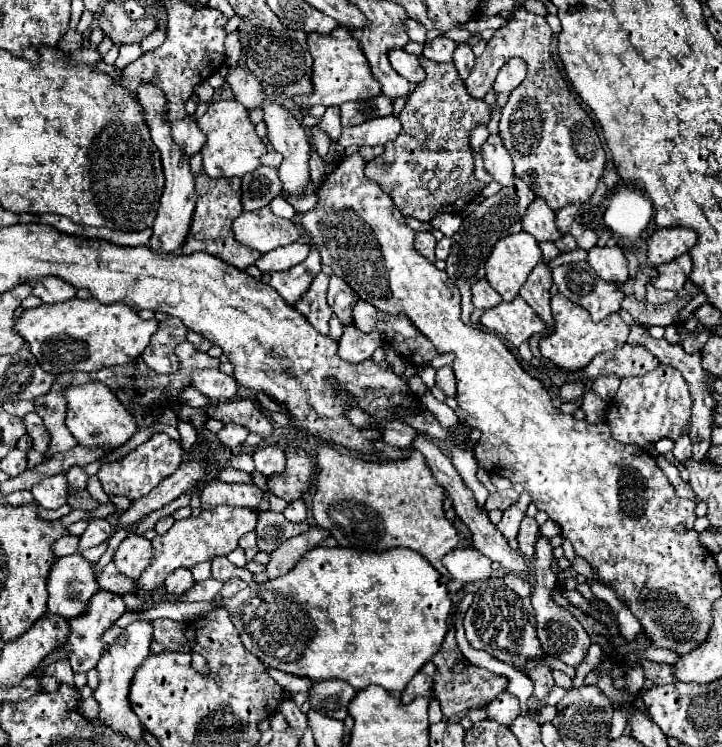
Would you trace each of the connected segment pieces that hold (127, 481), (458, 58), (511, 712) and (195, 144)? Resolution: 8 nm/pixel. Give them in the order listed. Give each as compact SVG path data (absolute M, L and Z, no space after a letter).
M155 433L151 439L147 439L143 445L139 445L135 451L127 453L125 457L111 463L103 463L97 477L107 495L123 495L129 501L135 501L147 495L151 489L155 489L161 483L161 479L169 477L181 465L183 455L185 449L181 441L175 441L165 433Z
M461 43L457 49L455 49L455 55L453 55L453 63L459 71L459 77L465 81L471 73L471 69L475 67L475 55L471 51L471 45L469 43Z
M501 693L489 707L487 707L487 719L497 721L505 727L513 723L513 719L521 713L519 699L511 693Z
M185 117L181 121L173 121L171 137L183 149L183 153L187 157L193 157L205 145L205 135L199 131L197 121L193 117Z

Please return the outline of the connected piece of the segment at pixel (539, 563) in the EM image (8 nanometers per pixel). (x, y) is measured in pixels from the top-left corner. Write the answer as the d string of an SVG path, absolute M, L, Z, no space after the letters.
M539 535L535 549L537 549L535 551L535 589L531 595L531 605L533 605L535 615L537 615L537 637L539 637L543 651L547 655L563 661L569 667L579 667L585 659L585 653L589 651L591 639L587 637L587 631L583 629L583 625L579 625L567 609L563 609L561 605L555 605L555 599L551 597L553 587L557 583L555 573L551 571L551 561L553 561L551 541L547 537Z

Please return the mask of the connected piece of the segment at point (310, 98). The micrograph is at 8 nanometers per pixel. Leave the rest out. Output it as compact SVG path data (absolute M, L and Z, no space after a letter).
M335 27L327 35L319 33L309 33L309 53L313 57L313 73L311 73L311 83L313 83L313 93L309 95L295 95L291 101L297 107L313 107L313 105L341 105L345 101L363 101L371 99L381 93L379 81L371 77L369 63L359 47L359 43L353 39L351 31L347 27Z

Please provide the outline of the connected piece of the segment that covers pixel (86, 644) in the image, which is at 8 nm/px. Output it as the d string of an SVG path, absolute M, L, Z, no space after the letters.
M101 589L91 599L91 605L89 605L87 613L83 613L81 617L71 619L71 637L65 643L65 647L69 649L69 663L71 663L75 673L87 673L87 671L95 669L95 665L97 665L97 661L101 657L101 651L103 651L103 643L99 641L99 637L111 627L111 623L115 619L119 619L125 613L125 609L127 607L125 607L119 593L111 593L111 591Z

